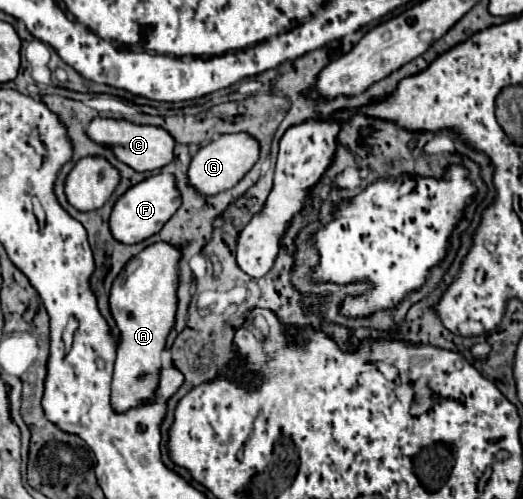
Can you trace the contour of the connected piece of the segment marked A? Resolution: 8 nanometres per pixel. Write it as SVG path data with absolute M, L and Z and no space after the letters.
M154 243L134 255L126 269L114 279L110 289L110 313L116 321L120 341L116 349L112 379L112 409L126 413L132 407L150 403L158 389L158 373L162 371L160 353L174 325L176 285L178 285L180 249L168 243Z

